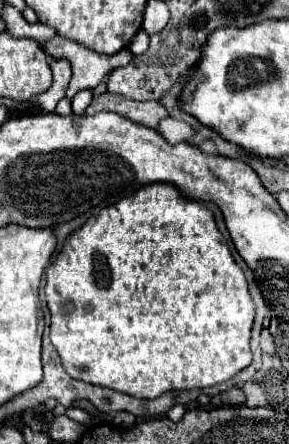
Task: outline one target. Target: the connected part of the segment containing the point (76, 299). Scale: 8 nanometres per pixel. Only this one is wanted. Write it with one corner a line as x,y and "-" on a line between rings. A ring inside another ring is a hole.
154,183
144,185
132,199
122,199
120,203
114,203
110,207
104,207
98,211
98,215
90,217
82,229
74,231
68,241
64,243
58,257
48,265
46,269
46,303
52,313
50,323
50,341
56,347
62,365
66,373
72,379
80,379
92,385
108,387
138,399
156,399
158,395
178,389
200,389
200,387
214,387
218,383
224,383
232,379
238,371
246,369
252,363
252,351
250,351
250,331
256,317
256,307
248,291
248,281
244,271
234,261
224,235
218,231
212,211
202,207
200,203
192,199
184,199
180,191
176,191
170,183

